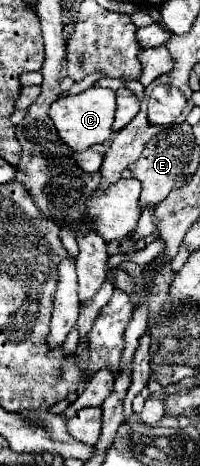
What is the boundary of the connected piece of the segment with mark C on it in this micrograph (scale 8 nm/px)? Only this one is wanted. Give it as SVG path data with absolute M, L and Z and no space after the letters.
M91 86L89 90L77 94L77 96L63 96L59 102L51 104L49 116L59 132L59 138L71 148L71 150L87 150L95 144L103 144L111 138L111 124L115 116L115 92L99 86Z

